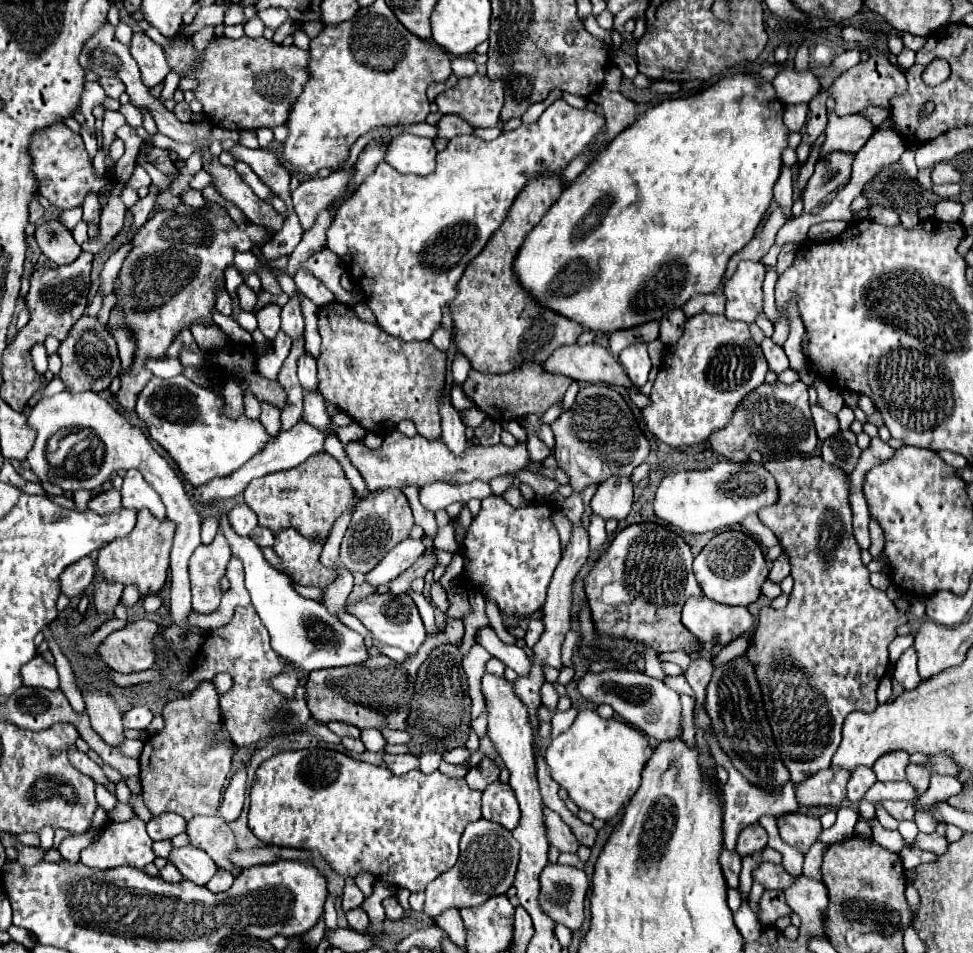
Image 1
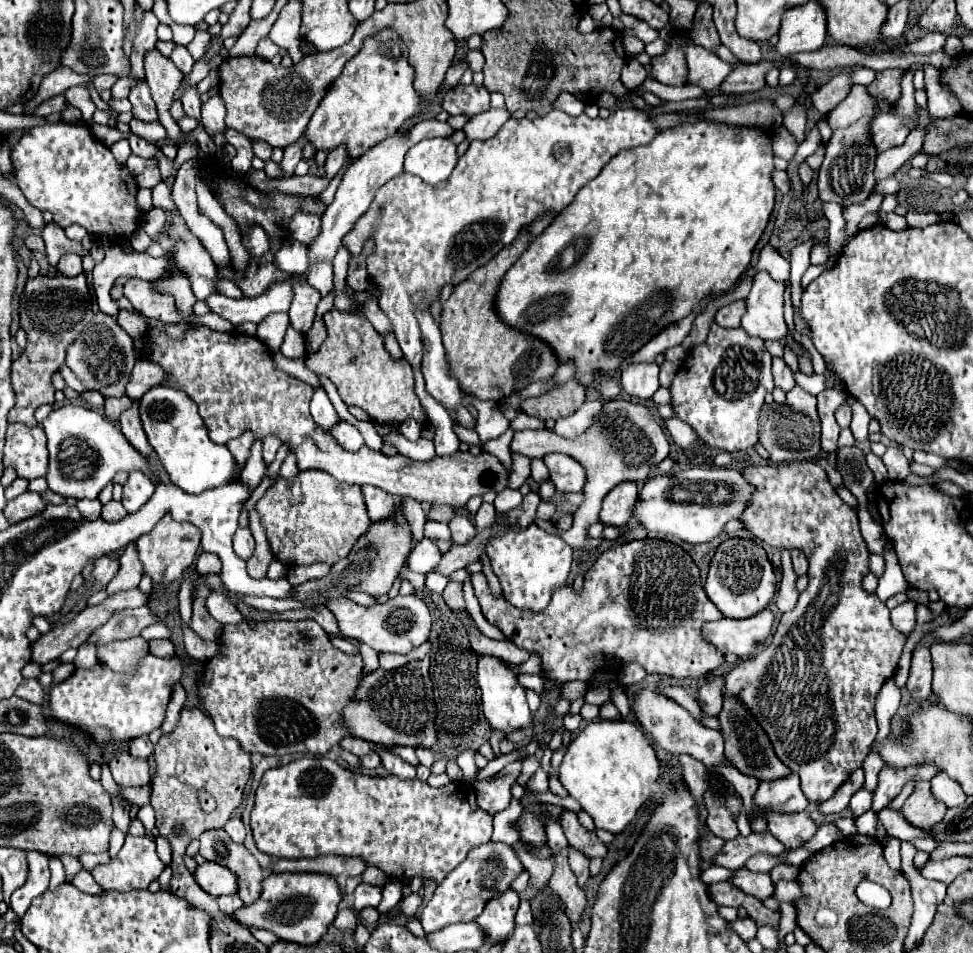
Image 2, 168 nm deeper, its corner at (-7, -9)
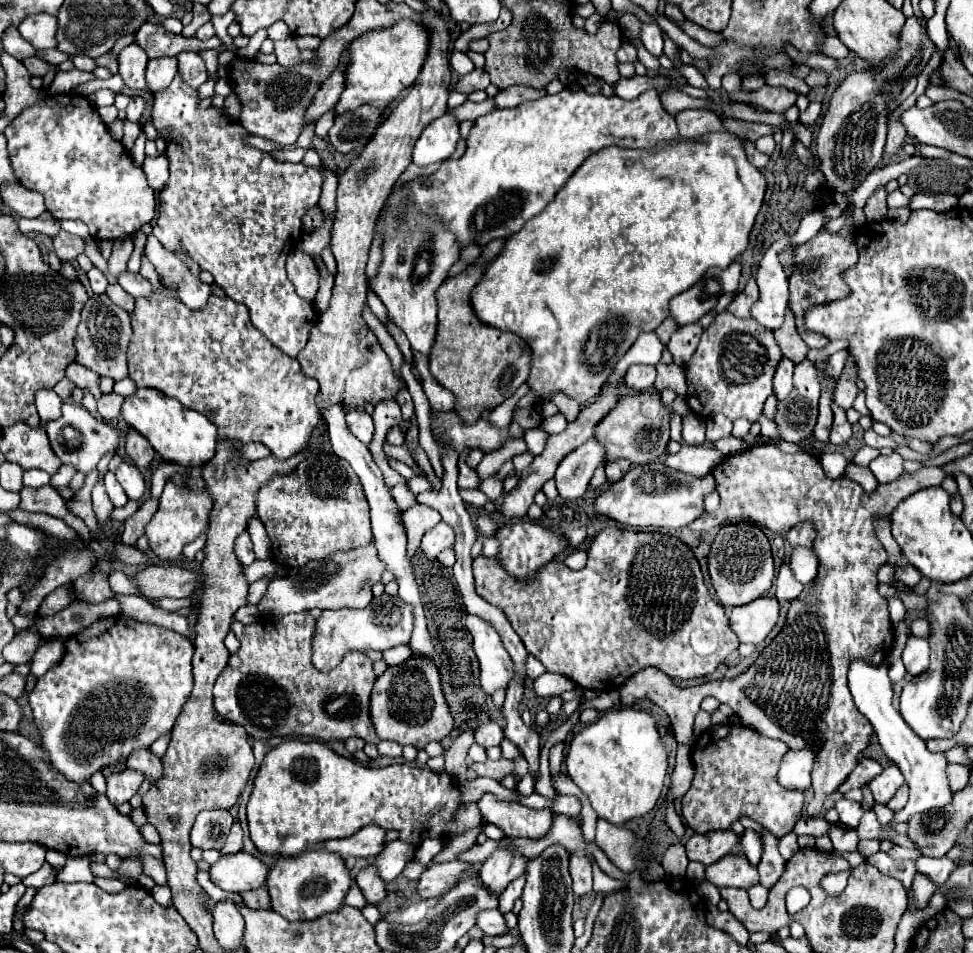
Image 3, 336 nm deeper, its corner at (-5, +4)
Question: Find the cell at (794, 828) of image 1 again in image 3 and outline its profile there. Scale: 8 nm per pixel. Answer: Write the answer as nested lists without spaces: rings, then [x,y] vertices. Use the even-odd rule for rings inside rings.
[[[722,723],[708,727],[696,739],[690,757],[694,763],[694,779],[682,797],[686,825],[702,835],[718,829],[726,831],[734,821],[750,817],[776,837],[790,833],[802,815],[804,793],[786,789],[776,781],[780,761],[786,753],[786,743],[768,739],[744,725]]]

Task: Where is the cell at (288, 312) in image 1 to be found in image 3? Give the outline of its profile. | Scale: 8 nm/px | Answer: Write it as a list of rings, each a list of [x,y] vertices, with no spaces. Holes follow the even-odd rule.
[[[294,249],[288,255],[286,271],[288,271],[288,279],[292,281],[296,293],[306,301],[314,301],[320,275],[318,275],[318,269],[316,269],[312,257],[304,255],[304,251],[300,251],[300,249]]]

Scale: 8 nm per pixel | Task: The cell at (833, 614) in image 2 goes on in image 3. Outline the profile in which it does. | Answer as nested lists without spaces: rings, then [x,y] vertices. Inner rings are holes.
[[[762,443],[762,445],[756,445],[754,449],[744,449],[744,451],[740,451],[740,453],[734,453],[734,455],[724,457],[724,459],[712,469],[712,475],[714,475],[714,479],[716,479],[716,491],[718,491],[718,495],[720,495],[720,507],[718,507],[714,513],[704,511],[704,515],[700,515],[700,519],[694,519],[694,521],[688,525],[690,529],[694,529],[694,531],[710,531],[710,529],[714,529],[714,527],[720,527],[720,525],[726,525],[726,523],[734,523],[736,517],[746,517],[746,519],[750,519],[750,521],[754,521],[754,523],[758,523],[758,525],[768,527],[770,531],[774,531],[774,533],[778,533],[778,535],[786,535],[796,523],[800,523],[800,521],[814,521],[814,523],[816,523],[816,531],[818,531],[816,541],[814,541],[814,551],[816,551],[816,555],[818,555],[818,559],[820,559],[820,571],[818,571],[818,577],[816,577],[816,581],[814,581],[808,589],[802,591],[802,595],[800,595],[796,601],[792,601],[790,611],[788,611],[786,625],[782,627],[780,635],[778,635],[778,637],[776,637],[776,639],[774,639],[774,641],[772,641],[772,643],[770,643],[770,645],[758,655],[756,663],[754,663],[748,671],[744,671],[742,675],[738,675],[736,679],[732,679],[732,681],[726,681],[726,679],[724,679],[722,683],[720,683],[720,681],[710,681],[710,683],[704,683],[704,685],[698,685],[698,687],[682,689],[682,687],[676,687],[674,681],[668,679],[668,675],[664,675],[660,669],[646,667],[646,669],[640,671],[638,675],[630,677],[630,679],[628,679],[618,691],[620,691],[620,697],[622,697],[622,703],[624,703],[624,705],[632,705],[636,699],[650,699],[650,701],[656,703],[662,711],[666,711],[666,715],[670,717],[670,723],[672,723],[674,739],[676,739],[676,743],[680,743],[680,745],[688,745],[688,743],[692,743],[692,739],[694,739],[694,720],[696,713],[700,711],[700,701],[702,701],[704,697],[716,697],[720,703],[730,705],[730,707],[734,709],[734,713],[742,719],[742,725],[752,727],[754,731],[758,731],[758,733],[762,733],[762,735],[766,735],[766,737],[770,737],[770,739],[780,739],[780,741],[788,743],[790,749],[802,749],[802,747],[818,745],[818,747],[820,747],[820,749],[818,749],[818,759],[816,759],[816,765],[814,765],[814,771],[812,771],[812,789],[814,789],[816,797],[814,797],[814,801],[812,801],[814,809],[810,809],[810,813],[812,813],[812,811],[818,813],[818,811],[822,809],[822,801],[824,801],[824,797],[830,795],[830,793],[834,793],[834,791],[840,787],[840,783],[850,775],[850,771],[856,767],[858,757],[860,757],[860,753],[866,749],[868,739],[870,739],[870,735],[872,735],[872,725],[870,725],[870,721],[868,721],[864,715],[860,715],[860,711],[856,709],[854,699],[852,699],[852,695],[850,695],[848,679],[846,679],[846,675],[848,675],[848,663],[850,663],[852,657],[866,657],[868,661],[872,661],[872,659],[876,657],[876,653],[878,653],[878,663],[880,663],[880,661],[884,661],[884,659],[890,655],[892,645],[894,645],[894,629],[892,629],[892,623],[890,623],[890,617],[888,617],[888,603],[886,603],[886,599],[878,593],[878,579],[876,579],[878,569],[888,561],[888,555],[886,555],[884,547],[880,545],[880,541],[878,541],[878,537],[876,537],[874,517],[890,519],[892,511],[898,507],[900,501],[904,501],[906,497],[910,497],[912,493],[916,493],[916,491],[920,491],[920,489],[940,485],[942,479],[944,479],[946,475],[944,475],[944,471],[942,471],[940,467],[922,467],[922,469],[918,469],[918,471],[914,471],[914,473],[904,471],[902,477],[898,477],[898,479],[894,479],[894,481],[890,481],[890,483],[878,485],[876,491],[874,491],[872,495],[868,495],[858,483],[854,483],[854,481],[848,479],[848,477],[842,477],[842,479],[828,479],[826,473],[822,471],[822,465],[820,465],[818,457],[808,455],[808,453],[794,453],[794,455],[788,455],[788,453],[782,453],[774,443]]]

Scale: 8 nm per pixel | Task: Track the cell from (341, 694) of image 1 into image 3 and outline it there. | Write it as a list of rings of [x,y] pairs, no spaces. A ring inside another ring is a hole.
[[[410,657],[400,667],[388,667],[374,683],[370,715],[380,739],[414,745],[418,751],[430,741],[442,741],[454,729],[454,719],[440,685],[440,673],[426,659]]]

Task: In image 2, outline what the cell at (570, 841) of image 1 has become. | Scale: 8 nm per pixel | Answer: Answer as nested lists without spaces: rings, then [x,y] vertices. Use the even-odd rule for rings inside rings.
[[[568,848],[568,864],[578,878],[578,884],[584,886],[586,880],[590,878],[590,874],[588,874],[590,860],[586,860],[586,856],[582,856],[582,852],[574,852],[574,848]]]

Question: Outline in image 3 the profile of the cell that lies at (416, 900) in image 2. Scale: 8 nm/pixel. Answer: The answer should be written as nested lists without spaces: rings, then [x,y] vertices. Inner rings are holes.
[[[450,861],[450,863],[438,863],[438,865],[428,865],[426,871],[422,873],[418,881],[418,893],[424,899],[438,897],[444,891],[456,887],[460,883],[460,875],[472,867],[470,863],[462,861]]]

